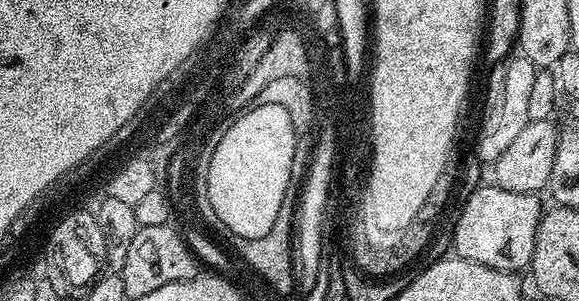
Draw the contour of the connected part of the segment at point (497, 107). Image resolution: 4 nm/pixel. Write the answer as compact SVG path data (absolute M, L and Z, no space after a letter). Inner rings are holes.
M512 54L507 58L511 62L507 63L507 68L499 68L499 72L491 68L486 73L485 88L491 92L491 100L482 97L487 103L487 124L484 124L482 136L473 144L474 153L483 166L494 165L495 160L509 150L513 138L517 138L517 134L521 134L529 122L529 97L537 69L533 62L529 62L529 58L521 54Z

